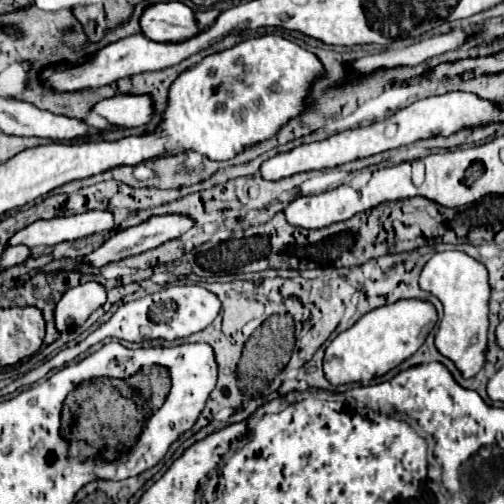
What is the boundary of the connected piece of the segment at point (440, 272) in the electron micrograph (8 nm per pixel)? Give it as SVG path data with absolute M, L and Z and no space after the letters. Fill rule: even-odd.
M460 250L438 252L426 262L420 274L420 288L438 296L444 306L444 318L440 320L436 334L436 348L444 356L456 362L464 378L476 376L486 362L486 346L488 346L488 326L490 326L488 302L492 294L488 282L488 268L480 260Z

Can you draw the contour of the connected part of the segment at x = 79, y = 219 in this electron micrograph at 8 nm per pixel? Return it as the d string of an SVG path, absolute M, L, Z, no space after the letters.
M90 210L84 214L74 214L64 218L36 220L34 224L16 232L8 244L26 244L30 248L56 246L60 242L78 240L88 234L110 230L112 226L114 226L114 218L110 212Z

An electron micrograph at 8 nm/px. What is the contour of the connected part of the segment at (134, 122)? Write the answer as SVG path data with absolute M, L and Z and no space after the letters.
M116 94L92 106L92 112L106 118L114 126L144 126L154 116L154 100L150 94Z

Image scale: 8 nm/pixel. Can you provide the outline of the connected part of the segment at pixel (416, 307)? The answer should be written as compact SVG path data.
M408 298L374 308L330 342L324 354L324 374L334 386L346 382L366 382L382 376L410 358L424 344L436 322L436 308L428 300Z

